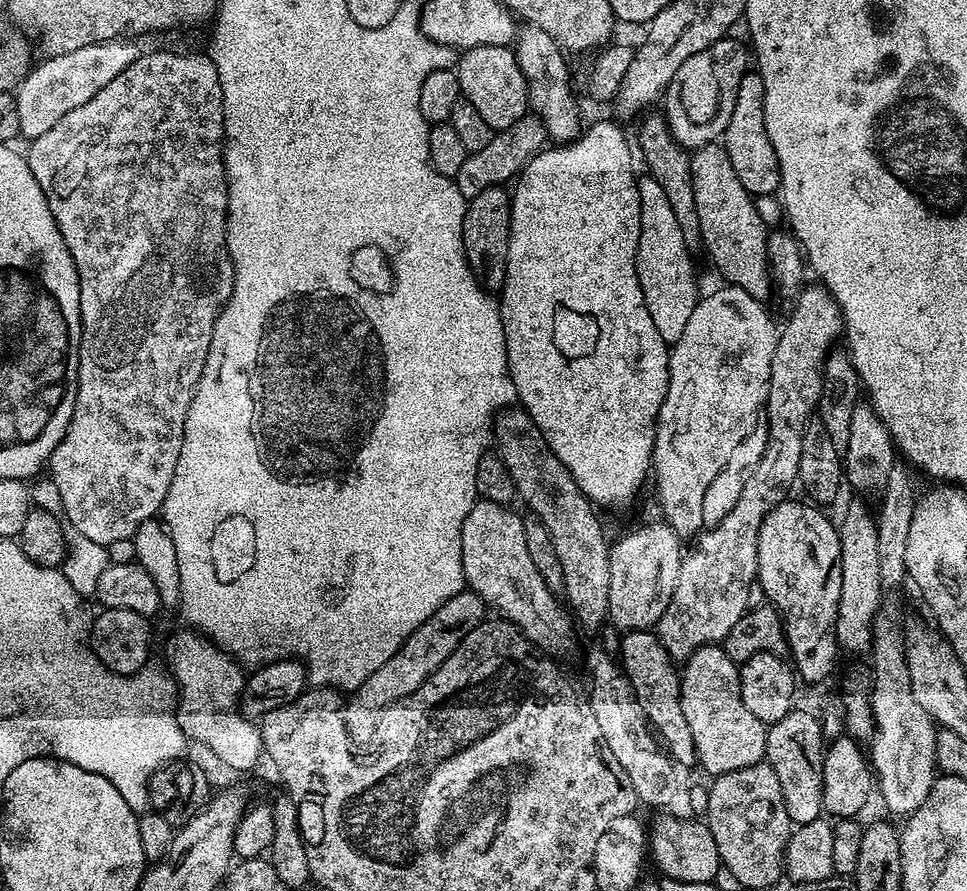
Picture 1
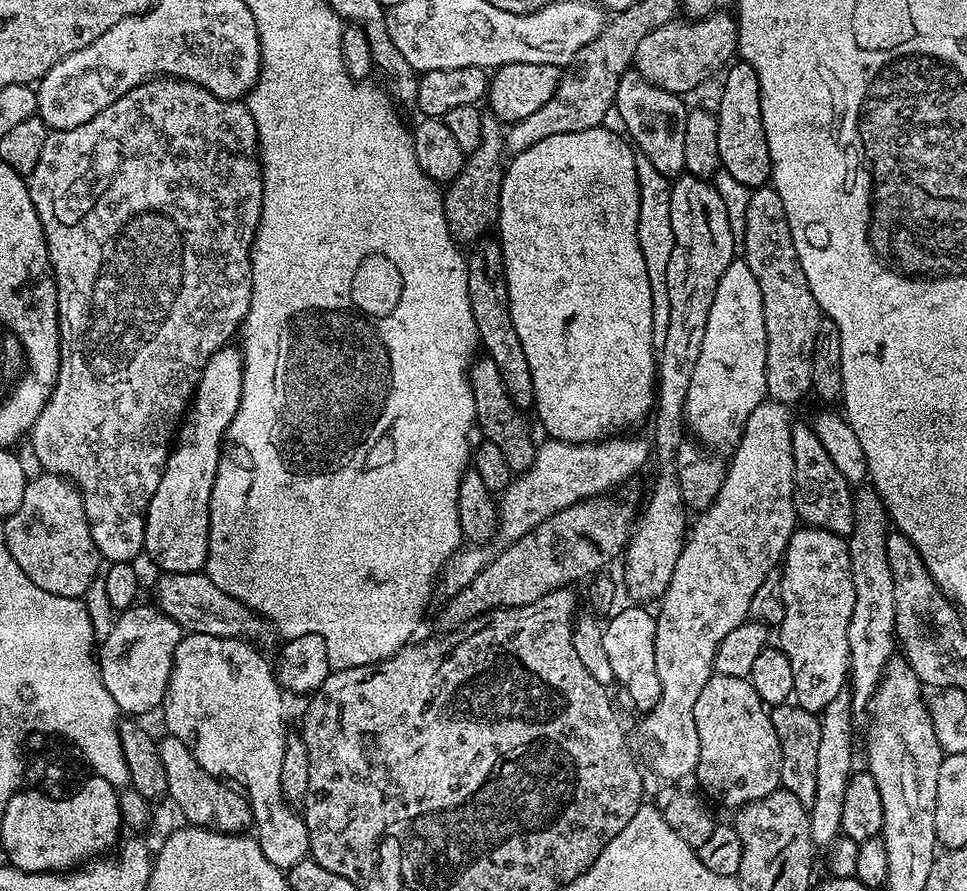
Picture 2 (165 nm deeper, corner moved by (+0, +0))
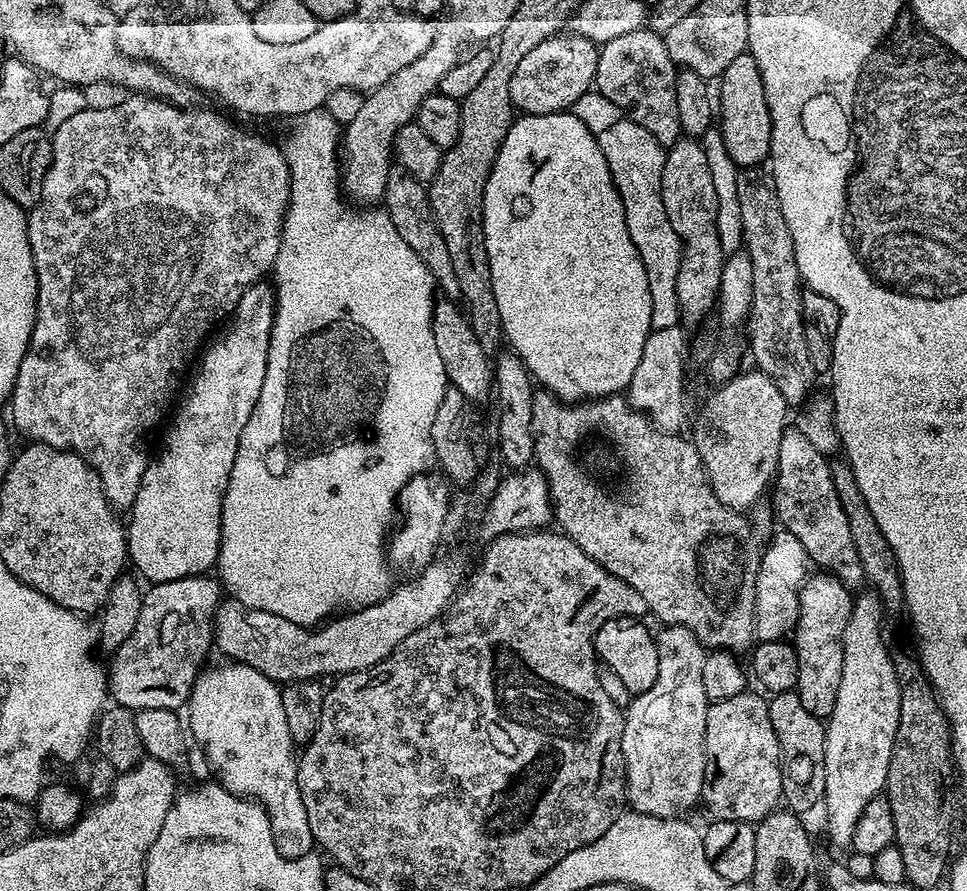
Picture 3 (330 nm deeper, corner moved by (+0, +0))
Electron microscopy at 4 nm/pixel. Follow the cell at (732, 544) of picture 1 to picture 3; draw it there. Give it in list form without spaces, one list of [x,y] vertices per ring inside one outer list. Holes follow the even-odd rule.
[[[681,624],[664,626],[656,636],[658,646],[658,678],[650,690],[639,693],[624,712],[622,754],[624,775],[628,778],[628,804],[642,814],[675,817],[684,814],[692,803],[701,799],[706,783],[706,714],[710,703],[702,687],[702,662],[706,649],[690,630]]]

